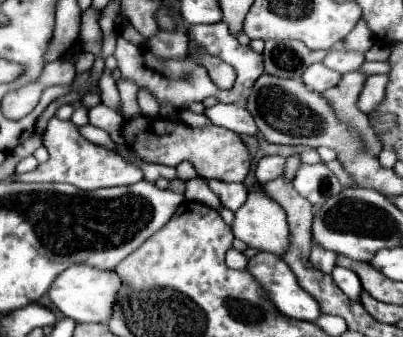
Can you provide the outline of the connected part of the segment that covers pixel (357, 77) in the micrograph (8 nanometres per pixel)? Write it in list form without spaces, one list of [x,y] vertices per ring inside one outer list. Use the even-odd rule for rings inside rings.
[[[348,72],[348,74],[342,74],[342,80],[338,82],[338,86],[330,88],[324,92],[326,100],[330,100],[330,104],[334,106],[334,110],[338,112],[338,116],[348,122],[360,136],[362,140],[368,144],[368,150],[378,156],[380,152],[380,140],[376,138],[376,134],[372,132],[370,124],[368,124],[368,116],[364,116],[358,106],[356,106],[356,100],[362,92],[362,86],[366,82],[366,74],[362,72]]]

